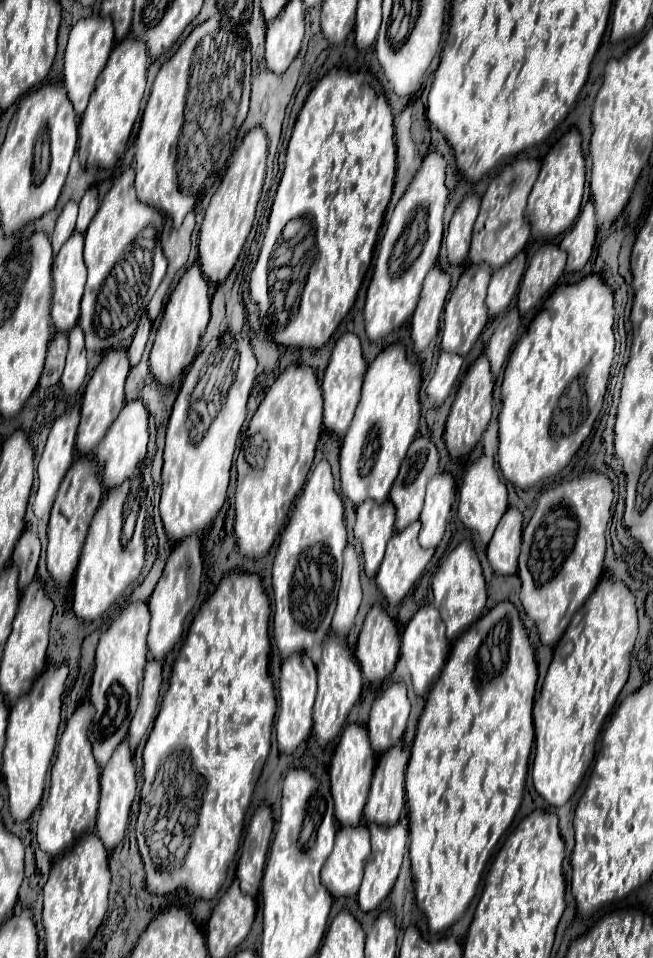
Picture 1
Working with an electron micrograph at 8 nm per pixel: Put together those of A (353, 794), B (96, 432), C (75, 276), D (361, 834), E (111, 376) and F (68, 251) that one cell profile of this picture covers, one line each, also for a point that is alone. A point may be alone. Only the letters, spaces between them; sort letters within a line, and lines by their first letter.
A
B E
C F
D

